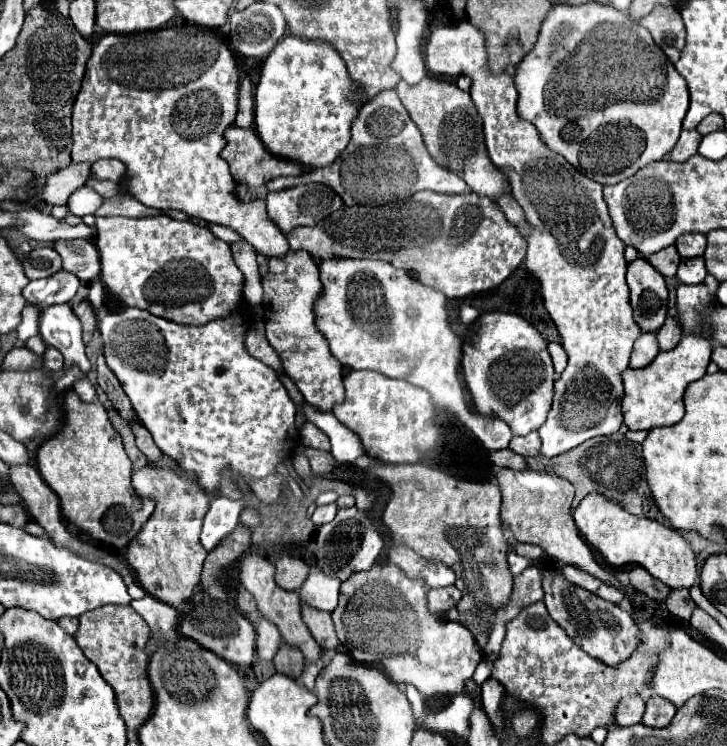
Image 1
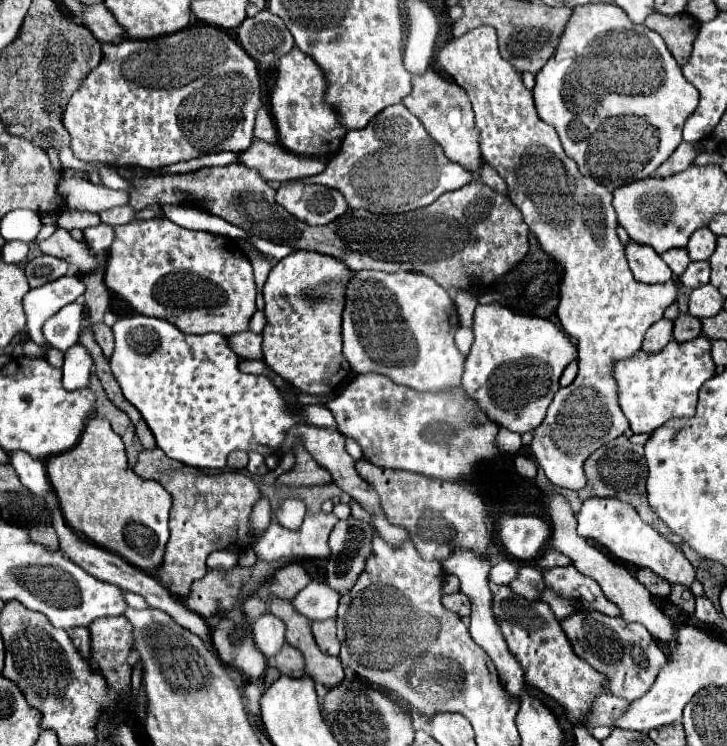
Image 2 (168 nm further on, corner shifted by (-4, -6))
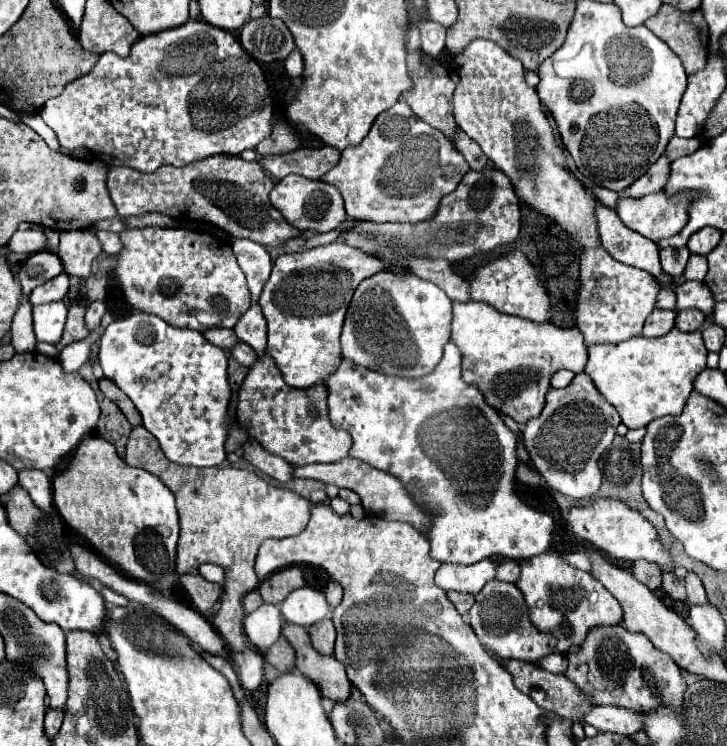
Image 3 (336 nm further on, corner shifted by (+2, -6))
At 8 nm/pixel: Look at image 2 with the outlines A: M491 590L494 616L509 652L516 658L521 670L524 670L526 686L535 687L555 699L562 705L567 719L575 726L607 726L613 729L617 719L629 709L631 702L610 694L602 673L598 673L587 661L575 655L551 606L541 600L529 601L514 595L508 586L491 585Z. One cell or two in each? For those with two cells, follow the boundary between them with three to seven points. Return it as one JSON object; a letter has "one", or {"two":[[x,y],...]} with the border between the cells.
{"A":{"two":[[609,694],[602,693],[592,703],[585,715],[586,724]]}}

